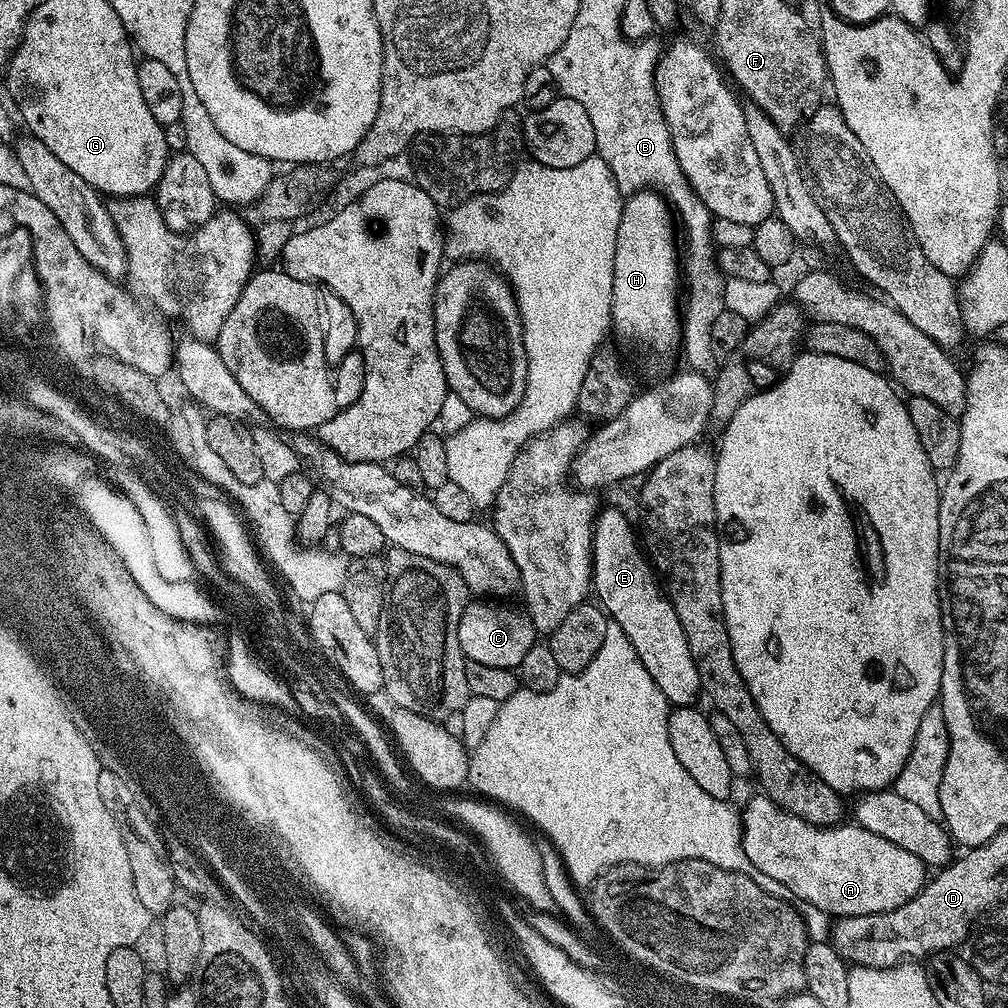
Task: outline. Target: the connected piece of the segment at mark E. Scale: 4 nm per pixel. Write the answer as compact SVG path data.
M616 508L599 509L596 522L592 526L592 587L595 599L598 601L600 608L607 613L607 618L611 623L622 626L622 634L626 634L626 638L630 638L630 646L634 646L634 650L638 654L638 658L642 662L642 666L646 666L646 674L650 674L650 678L654 678L654 686L658 686L658 690L662 690L662 694L668 699L669 705L672 706L692 706L697 703L696 699L701 699L700 679L698 678L698 666L694 662L694 658L690 654L690 646L686 642L686 634L682 630L682 622L678 622L678 614L674 614L674 606L670 601L662 587L661 581L658 579L643 547L638 539L638 532L632 529L632 524L619 512Z

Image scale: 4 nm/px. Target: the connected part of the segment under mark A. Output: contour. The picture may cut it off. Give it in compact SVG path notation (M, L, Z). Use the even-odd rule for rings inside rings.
M763 794L750 797L748 805L740 812L740 841L742 850L746 850L746 858L750 858L762 874L782 882L782 886L787 886L797 901L810 902L810 906L818 906L818 910L833 918L889 912L913 900L926 883L926 866L914 858L910 850L902 850L902 846L894 846L894 842L886 842L886 838L870 834L870 830L861 828L855 822L819 828L778 807Z

